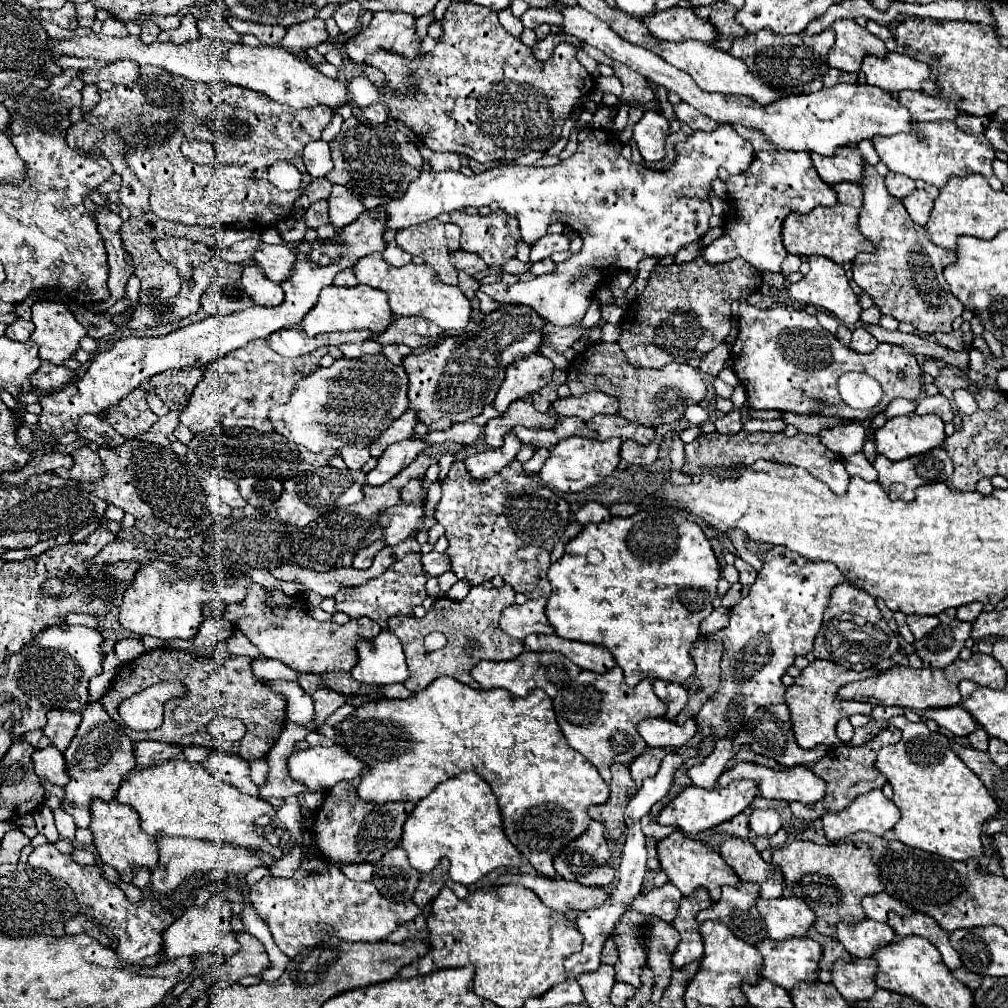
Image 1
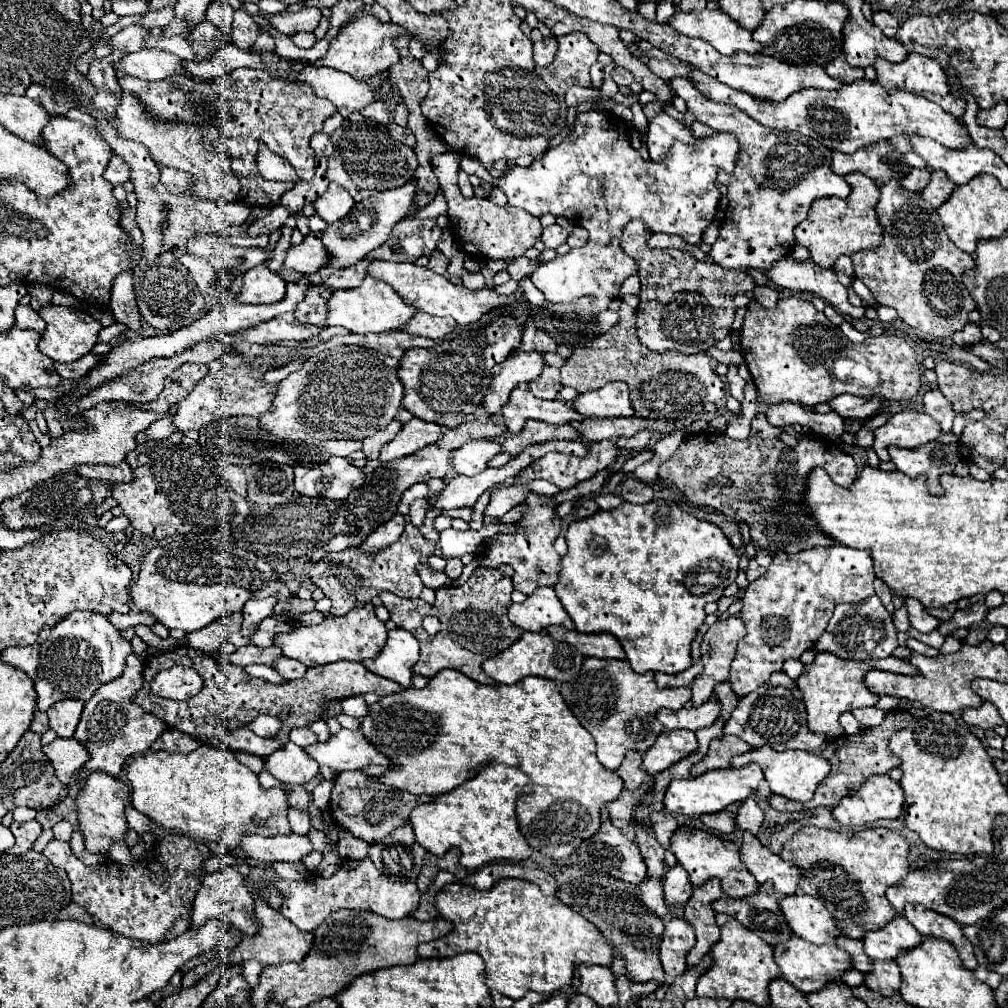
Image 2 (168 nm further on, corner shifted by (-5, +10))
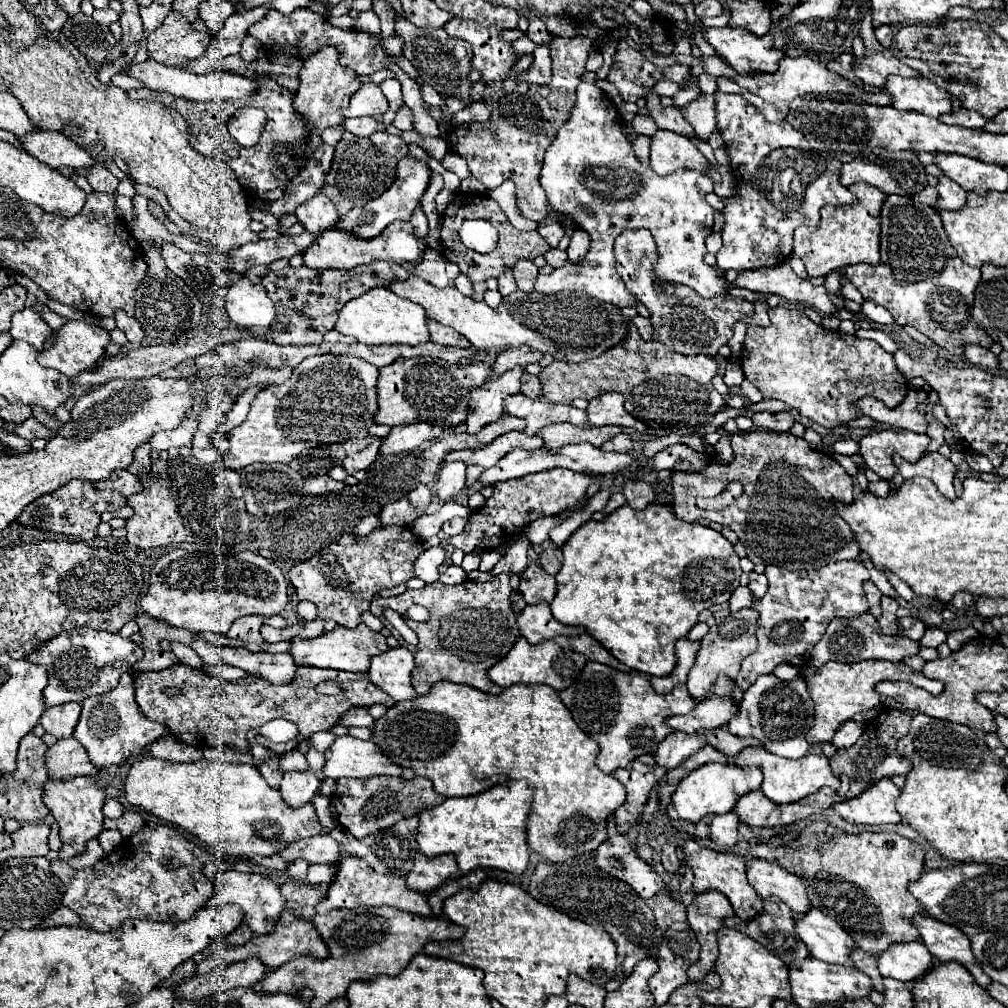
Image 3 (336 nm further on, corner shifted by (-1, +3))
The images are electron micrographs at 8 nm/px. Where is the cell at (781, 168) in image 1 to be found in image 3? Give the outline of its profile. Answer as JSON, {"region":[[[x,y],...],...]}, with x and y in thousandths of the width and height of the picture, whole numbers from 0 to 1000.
{"region":[[[715,89],[709,91],[709,115],[711,131],[715,131],[719,139],[731,181],[731,192],[717,196],[717,244],[709,252],[715,268],[737,270],[779,260],[787,250],[787,228],[793,222],[809,224],[813,220],[813,208],[818,202],[830,204],[848,200],[848,194],[832,181],[834,161],[822,153],[797,149],[801,139],[781,121],[765,123],[735,93]]]}

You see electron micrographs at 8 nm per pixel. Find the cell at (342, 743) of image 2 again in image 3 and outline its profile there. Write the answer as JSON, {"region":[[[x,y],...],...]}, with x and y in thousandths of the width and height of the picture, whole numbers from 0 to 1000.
{"region":[[[336,730],[322,746],[320,768],[324,772],[366,772],[366,770],[398,770],[398,762],[380,750],[374,740],[350,730]]]}

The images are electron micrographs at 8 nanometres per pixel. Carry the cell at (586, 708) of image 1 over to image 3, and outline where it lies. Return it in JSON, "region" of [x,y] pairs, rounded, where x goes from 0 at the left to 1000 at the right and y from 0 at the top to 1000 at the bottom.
{"region":[[[586,655],[580,659],[576,671],[564,683],[555,687],[555,690],[572,720],[596,740],[590,758],[600,768],[608,768],[632,750],[648,748],[654,736],[668,726],[660,720],[660,712],[682,708],[689,702],[689,694],[682,688],[680,681],[670,681],[664,688],[652,688],[638,669],[616,667]]]}

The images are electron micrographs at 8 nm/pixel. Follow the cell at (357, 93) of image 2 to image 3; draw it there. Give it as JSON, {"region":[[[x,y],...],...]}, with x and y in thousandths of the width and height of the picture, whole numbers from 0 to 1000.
{"region":[[[360,83],[360,89],[348,95],[346,105],[338,107],[340,117],[348,115],[378,115],[384,111],[384,97],[374,83]]]}

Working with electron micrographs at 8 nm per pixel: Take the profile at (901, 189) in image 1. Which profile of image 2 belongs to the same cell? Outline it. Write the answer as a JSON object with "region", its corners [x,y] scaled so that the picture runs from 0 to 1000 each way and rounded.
{"region":[[[906,168],[898,178],[894,178],[894,184],[900,188],[900,189],[914,189],[920,186],[924,178],[924,172],[922,170],[914,170],[914,168]]]}

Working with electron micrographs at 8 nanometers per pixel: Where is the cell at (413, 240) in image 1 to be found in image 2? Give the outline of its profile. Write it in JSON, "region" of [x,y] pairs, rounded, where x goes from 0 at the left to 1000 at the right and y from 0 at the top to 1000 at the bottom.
{"region":[[[430,249],[430,253],[426,255],[426,261],[424,261],[424,267],[432,269],[436,273],[441,273],[443,271],[443,263],[445,263],[445,257],[438,249]]]}

